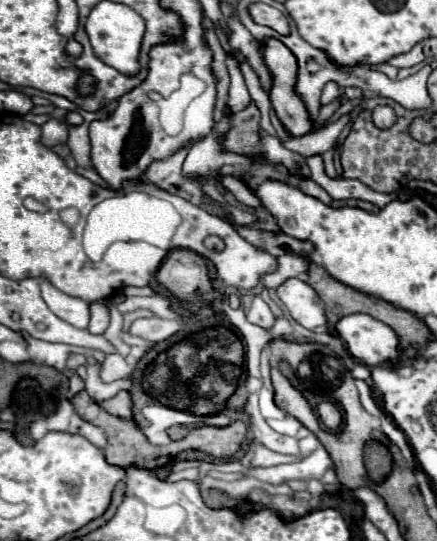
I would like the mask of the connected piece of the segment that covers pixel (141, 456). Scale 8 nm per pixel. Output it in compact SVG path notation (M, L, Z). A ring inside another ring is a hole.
M86 391L78 393L76 399L74 399L74 405L76 405L76 411L82 415L82 419L102 427L108 435L108 445L104 449L104 455L106 455L106 461L110 465L116 465L116 467L140 467L140 469L158 469L158 467L164 467L172 457L176 457L180 451L186 451L190 445L186 443L188 439L180 439L180 441L172 441L170 445L166 447L156 447L156 445L150 445L144 437L144 433L136 427L136 423L130 419L120 419L120 417L114 417L110 415L108 411L104 411L98 403L92 403L92 399L86 395Z

